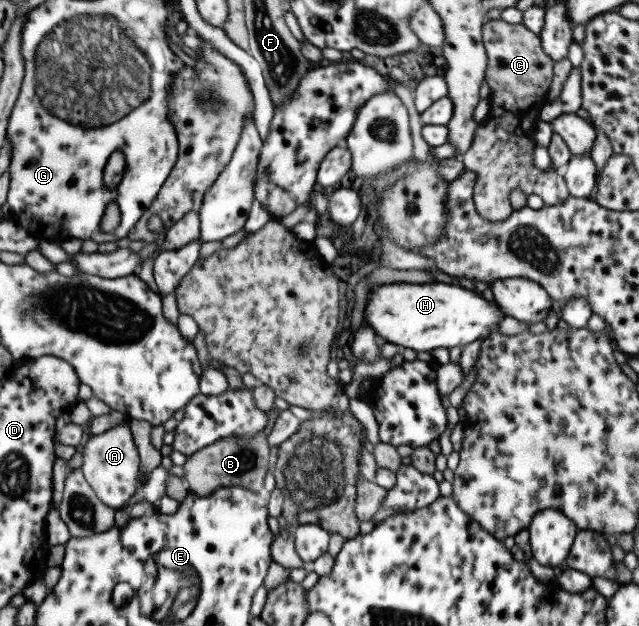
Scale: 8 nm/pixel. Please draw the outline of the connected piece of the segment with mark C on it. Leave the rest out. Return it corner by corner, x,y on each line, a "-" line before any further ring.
489,19
482,24
482,41
488,59
485,81
489,85
492,94
490,100
490,114
479,124
474,135
471,148
462,156
466,170
476,174
474,186
474,205
477,212
491,222
507,220
513,211
509,203
511,191
521,190
527,195
535,194
547,206
555,206
564,203
569,198
561,172
551,170
542,171
534,165
533,153
537,146
535,123
539,118
539,112
544,104
547,104
547,94
554,74
554,64
547,53
541,48
541,39
534,32
531,32
523,23
510,24
505,20

